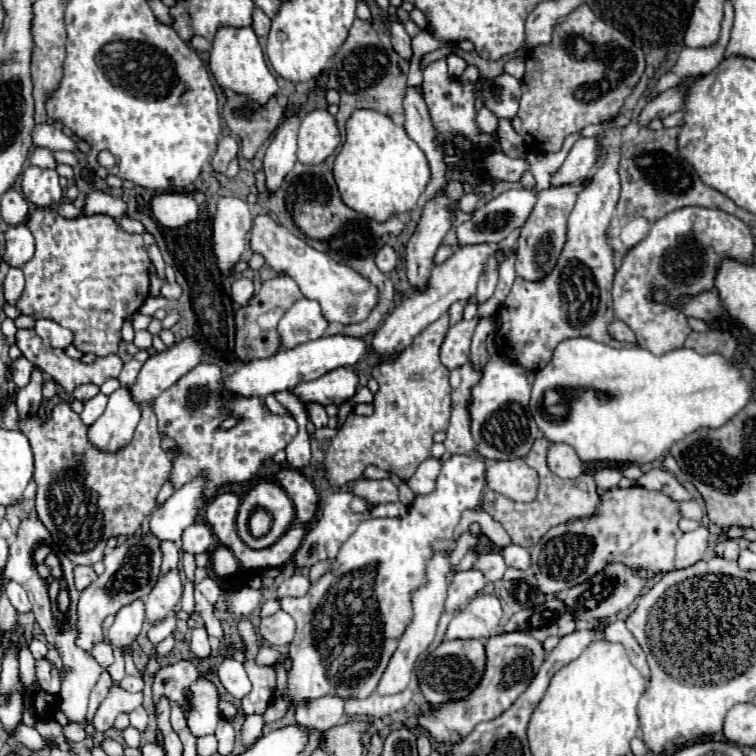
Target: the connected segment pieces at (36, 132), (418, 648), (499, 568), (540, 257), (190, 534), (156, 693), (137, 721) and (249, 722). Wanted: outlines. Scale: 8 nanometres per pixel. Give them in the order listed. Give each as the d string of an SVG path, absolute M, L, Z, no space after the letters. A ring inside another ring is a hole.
M47 122L37 124L33 128L33 146L43 146L43 148L49 148L49 150L69 150L69 152L77 150L73 138L65 136L59 128L55 128Z
M449 550L437 552L435 556L431 556L429 562L427 562L427 568L425 568L427 582L411 592L413 620L407 624L403 636L399 638L397 650L393 652L389 666L387 666L387 670L385 670L383 676L381 676L381 682L379 682L379 686L377 686L377 692L379 692L379 694L397 694L397 692L405 690L407 684L409 684L409 678L411 678L411 672L413 672L413 666L415 666L419 654L423 654L423 652L429 648L429 644L433 642L435 630L437 630L437 622L439 622L439 616L441 616L443 610L445 610L445 608L443 608L445 592L447 592L447 580L445 580L445 576L447 576L447 572L451 570L449 556L451 556Z
M499 552L479 554L479 556L477 556L477 560L473 562L473 566L471 566L471 568L473 568L473 570L483 572L483 576L485 576L485 580L487 580L487 582L501 580L503 572L507 570L505 560L501 560L501 554L499 554Z
M571 184L571 186L561 186L561 188L547 188L539 192L537 204L521 228L521 238L515 248L515 270L517 276L521 276L527 282L539 282L551 270L555 268L559 254L565 244L565 232L567 232L567 216L573 210L573 204L577 200L577 192L581 192L581 184Z
M193 524L189 528L185 528L183 532L183 552L191 552L191 554L199 554L199 552L209 552L215 544L213 532L209 526L205 524Z
M179 660L169 666L161 666L161 670L155 676L153 682L153 698L155 702L161 696L167 696L171 704L179 702L181 708L185 708L185 696L191 696L189 686L201 676L193 664L187 664L187 660Z
M137 708L137 710L133 710L133 712L129 714L129 718L131 718L131 726L137 728L137 730L143 734L145 728L147 728L147 712L145 712L143 708Z
M247 716L243 720L243 726L239 730L239 740L245 748L253 746L259 738L261 738L261 732L263 730L263 718L261 716Z

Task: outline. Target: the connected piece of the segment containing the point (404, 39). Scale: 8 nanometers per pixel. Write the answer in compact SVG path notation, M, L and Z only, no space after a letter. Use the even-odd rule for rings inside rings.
M393 22L393 24L389 26L389 34L391 34L391 42L393 42L395 52L409 62L411 56L413 56L413 50L411 50L411 38L409 38L409 34L405 32L403 24L401 24L401 22Z

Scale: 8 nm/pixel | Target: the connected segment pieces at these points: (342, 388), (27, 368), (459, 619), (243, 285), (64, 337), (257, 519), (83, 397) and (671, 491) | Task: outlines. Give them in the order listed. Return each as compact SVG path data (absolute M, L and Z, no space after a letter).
M335 368L327 372L325 376L303 382L295 386L291 392L303 402L303 404L321 404L321 406L341 406L343 402L351 400L357 390L357 376L351 368Z
M17 358L17 360L13 360L11 362L11 374L13 374L13 382L19 386L19 388L23 388L27 382L29 382L29 378L31 378L31 372L33 372L33 364L27 360L27 358Z
M493 594L473 598L467 608L457 612L447 628L447 638L481 638L487 640L497 632L501 620L501 604Z
M237 278L233 282L233 294L231 296L233 296L233 300L237 304L245 306L251 300L251 296L253 296L253 282L249 278Z
M37 320L35 330L39 328L39 338L43 340L45 346L51 348L67 348L73 342L73 332L69 332L67 328L59 326L53 320Z
M255 508L251 512L251 518L249 518L251 534L263 536L263 534L269 532L269 528L271 528L271 514L267 510L263 510L263 508Z
M81 384L81 386L77 386L77 388L73 390L73 396L75 396L77 400L81 400L81 402L91 400L95 394L99 394L99 388L97 388L95 384Z
M653 468L653 470L645 472L645 474L637 480L637 484L643 486L643 488L649 488L649 490L663 492L663 494L667 494L669 498L673 498L673 500L677 500L677 502L691 500L691 494L679 484L679 480L677 480L669 470L663 470L663 468Z

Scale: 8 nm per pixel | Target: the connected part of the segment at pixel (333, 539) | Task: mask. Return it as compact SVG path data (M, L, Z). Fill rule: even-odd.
M333 492L323 508L323 516L303 540L303 568L311 568L315 562L335 558L343 542L357 530L363 514L351 514L351 492Z

